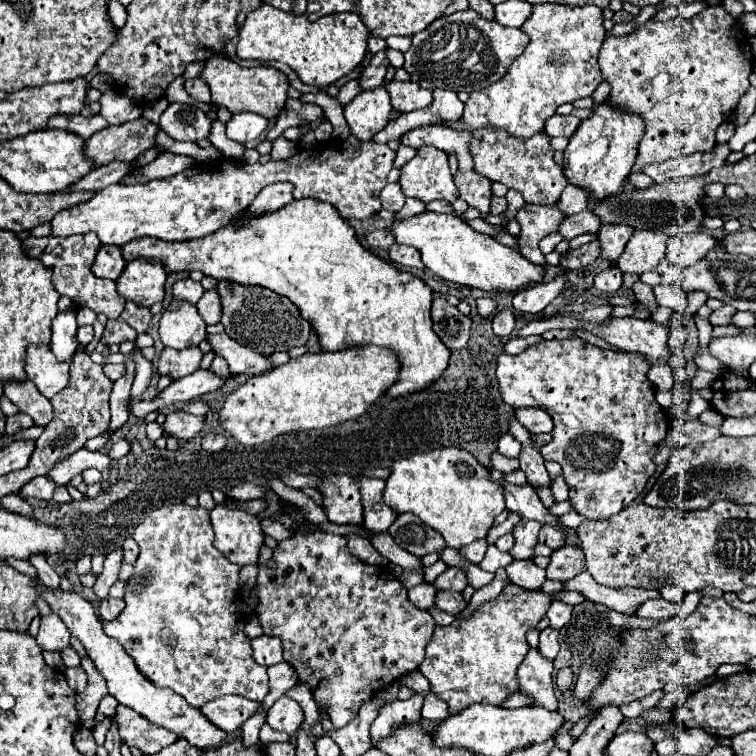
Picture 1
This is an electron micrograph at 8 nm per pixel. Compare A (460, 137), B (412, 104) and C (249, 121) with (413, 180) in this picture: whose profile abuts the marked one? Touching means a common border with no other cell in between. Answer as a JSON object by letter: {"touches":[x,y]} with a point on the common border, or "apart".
{"A":{"touches":[434,147]},"B":"apart","C":"apart"}

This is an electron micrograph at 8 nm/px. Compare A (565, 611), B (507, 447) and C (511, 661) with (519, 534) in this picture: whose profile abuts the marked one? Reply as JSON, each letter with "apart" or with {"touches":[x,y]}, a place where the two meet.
{"A":"apart","B":"apart","C":"apart"}

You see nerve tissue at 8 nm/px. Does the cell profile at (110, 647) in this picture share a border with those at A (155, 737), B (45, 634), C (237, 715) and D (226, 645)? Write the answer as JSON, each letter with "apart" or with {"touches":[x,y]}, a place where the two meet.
{"A":{"touches":[149,720]},"B":{"touches":[62,621]},"C":{"touches":[214,725]},"D":{"touches":[143,673]}}

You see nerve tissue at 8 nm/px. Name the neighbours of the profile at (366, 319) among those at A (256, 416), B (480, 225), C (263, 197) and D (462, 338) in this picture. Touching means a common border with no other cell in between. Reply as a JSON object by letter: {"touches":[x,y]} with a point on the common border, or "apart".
{"A":{"touches":[375,346]},"B":"apart","C":{"touches":[270,210]},"D":{"touches":[433,329]}}

